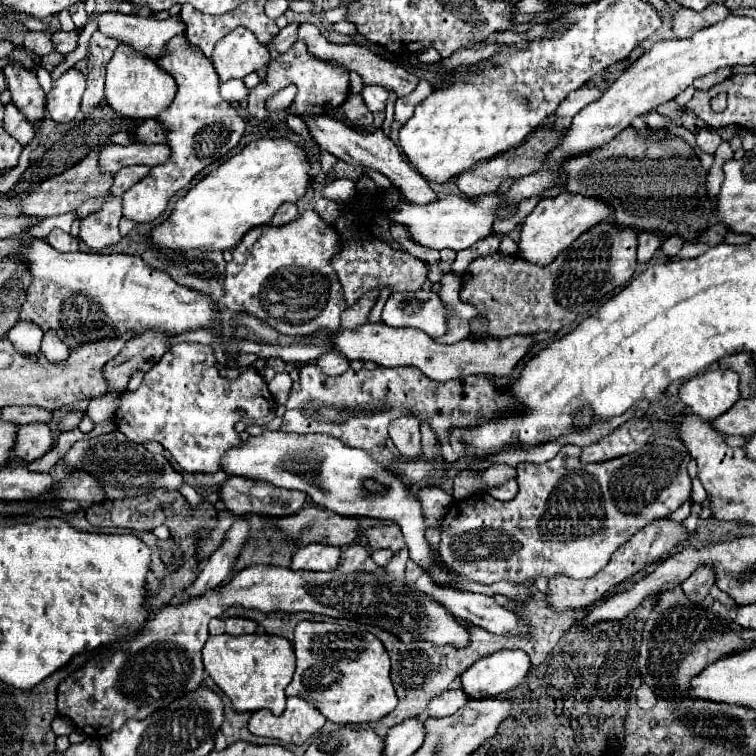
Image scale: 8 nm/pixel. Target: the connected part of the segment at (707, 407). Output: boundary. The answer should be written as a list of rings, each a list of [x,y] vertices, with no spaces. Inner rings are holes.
[[[709,370],[687,380],[679,390],[687,410],[703,420],[715,420],[739,400],[739,380],[731,370]]]

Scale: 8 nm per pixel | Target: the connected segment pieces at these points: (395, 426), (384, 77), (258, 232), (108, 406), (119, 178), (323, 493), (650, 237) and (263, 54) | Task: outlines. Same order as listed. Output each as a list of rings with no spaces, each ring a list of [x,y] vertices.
[[[405,414],[389,424],[389,436],[403,456],[417,456],[421,452],[419,418],[415,414]]]
[[[315,24],[301,26],[301,28],[299,28],[299,38],[301,38],[301,42],[305,42],[305,46],[309,48],[309,52],[311,52],[313,56],[317,56],[319,60],[327,60],[327,62],[337,64],[337,66],[343,66],[343,68],[347,68],[347,70],[355,70],[355,72],[363,78],[365,84],[385,86],[385,88],[393,90],[397,96],[409,96],[419,83],[419,78],[413,76],[411,72],[407,72],[403,66],[393,64],[391,60],[385,60],[385,58],[381,58],[379,54],[373,54],[369,48],[357,46],[357,44],[335,44],[335,42],[325,40],[325,36],[321,34],[321,30],[319,30]]]
[[[307,210],[283,226],[263,224],[251,228],[225,268],[225,296],[219,304],[229,312],[249,312],[287,336],[309,336],[309,332],[321,328],[335,332],[345,302],[337,276],[329,268],[333,250],[337,252],[337,236],[315,210]]]
[[[105,394],[101,398],[89,400],[87,406],[87,416],[99,424],[103,420],[109,420],[113,416],[113,408],[117,408],[117,394]]]
[[[129,166],[129,168],[121,168],[121,172],[115,174],[115,182],[113,182],[109,194],[121,196],[125,190],[129,190],[133,184],[137,184],[141,178],[145,178],[149,172],[151,172],[151,168],[145,168],[145,166]]]
[[[265,430],[261,436],[251,436],[243,440],[239,448],[225,454],[221,460],[221,468],[227,470],[231,476],[245,476],[253,480],[265,480],[283,488],[293,488],[309,494],[313,502],[343,514],[343,516],[369,516],[369,518],[385,518],[399,524],[403,530],[409,556],[415,564],[419,564],[431,578],[439,584],[451,584],[451,576],[447,568],[435,564],[435,556],[425,540],[425,524],[421,514],[421,504],[405,484],[397,484],[397,480],[389,486],[389,496],[361,496],[361,480],[365,476],[377,476],[385,480],[385,468],[371,460],[367,452],[345,448],[341,440],[333,440],[331,436],[317,436],[317,434],[287,434],[281,430],[269,432]]]
[[[641,230],[637,234],[637,238],[639,238],[639,248],[637,248],[637,260],[639,262],[645,262],[645,260],[653,258],[655,252],[663,244],[663,238],[657,236],[657,232],[653,232],[653,230]]]
[[[235,28],[229,32],[213,50],[211,62],[223,82],[233,78],[245,78],[251,72],[261,72],[269,66],[269,50],[259,44],[253,32]]]

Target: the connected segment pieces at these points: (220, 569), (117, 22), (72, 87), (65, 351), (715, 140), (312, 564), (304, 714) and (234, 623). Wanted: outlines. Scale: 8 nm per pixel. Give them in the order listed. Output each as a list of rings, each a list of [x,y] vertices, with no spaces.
[[[237,518],[233,522],[233,526],[227,530],[225,540],[221,542],[221,546],[203,562],[203,568],[197,576],[197,580],[193,582],[193,588],[189,588],[187,596],[201,596],[207,590],[213,590],[217,586],[221,586],[221,582],[231,574],[241,548],[245,546],[247,538],[249,538],[249,520],[245,518]]]
[[[103,12],[97,14],[99,32],[109,38],[115,38],[123,44],[131,44],[143,56],[159,56],[161,48],[177,36],[177,32],[185,32],[185,24],[179,18],[155,20],[153,16],[143,18],[135,14],[121,14],[121,12]]]
[[[69,68],[47,94],[47,112],[55,122],[71,122],[81,110],[81,98],[85,92],[85,74],[77,68]]]
[[[52,330],[43,335],[41,349],[50,362],[63,362],[69,356],[69,349]]]
[[[699,128],[699,132],[697,132],[697,146],[699,146],[703,152],[713,154],[719,144],[721,144],[721,136],[719,136],[715,130]]]
[[[307,544],[293,554],[291,568],[293,570],[315,570],[329,572],[335,570],[341,558],[341,548],[325,546],[325,544]]]
[[[289,698],[281,716],[273,716],[269,710],[257,710],[249,720],[249,730],[255,736],[275,738],[285,744],[303,744],[315,736],[325,722],[325,716],[321,716],[309,702]]]
[[[227,618],[225,620],[225,634],[239,636],[239,634],[253,634],[257,630],[257,624],[247,618]]]

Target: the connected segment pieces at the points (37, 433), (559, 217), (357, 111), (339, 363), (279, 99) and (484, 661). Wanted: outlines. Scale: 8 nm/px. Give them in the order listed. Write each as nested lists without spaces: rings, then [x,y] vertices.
[[[27,424],[19,426],[17,436],[15,436],[15,446],[13,446],[13,456],[17,456],[23,462],[33,462],[39,460],[53,444],[53,436],[47,424]]]
[[[561,192],[553,198],[541,198],[535,210],[525,218],[521,228],[521,240],[519,240],[519,254],[525,256],[525,260],[533,260],[537,264],[549,264],[553,258],[557,258],[577,236],[593,228],[595,224],[603,220],[611,220],[613,206],[609,206],[605,200],[599,200],[595,196],[581,196],[573,192]]]
[[[351,94],[349,100],[345,100],[345,104],[341,106],[345,116],[355,124],[355,126],[371,126],[373,124],[373,114],[369,112],[369,108],[365,106],[363,98],[359,94]]]
[[[325,352],[315,360],[315,366],[325,376],[339,376],[349,368],[349,360],[345,360],[345,356],[337,356],[337,352]]]
[[[287,86],[285,90],[277,92],[273,98],[267,100],[267,106],[269,110],[281,110],[281,108],[287,108],[295,98],[295,88],[293,86]]]
[[[501,650],[477,660],[463,672],[463,690],[471,698],[489,698],[515,690],[527,680],[531,660],[523,650]]]

